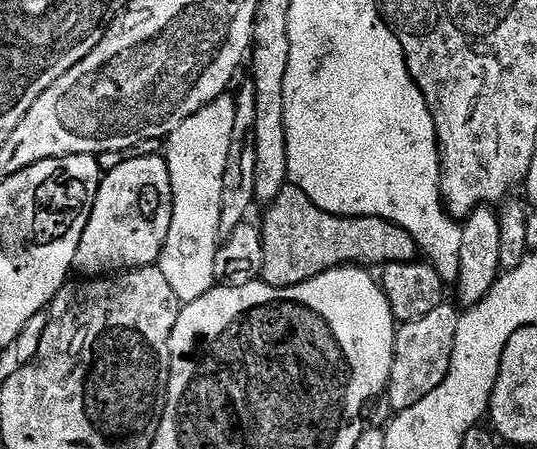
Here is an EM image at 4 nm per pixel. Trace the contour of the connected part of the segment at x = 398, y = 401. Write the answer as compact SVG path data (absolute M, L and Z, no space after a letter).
M450 303L438 305L435 310L429 311L429 315L425 315L425 319L404 321L398 326L391 378L385 390L385 396L395 413L413 407L413 403L421 403L421 399L425 399L429 391L437 391L437 387L441 387L449 371L457 339L457 323L461 316L460 310L452 305Z

